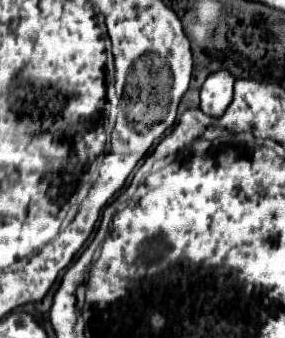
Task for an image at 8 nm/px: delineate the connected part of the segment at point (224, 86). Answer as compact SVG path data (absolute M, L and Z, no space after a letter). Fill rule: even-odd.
M230 71L210 73L200 91L200 109L208 115L222 115L232 101L234 77Z

